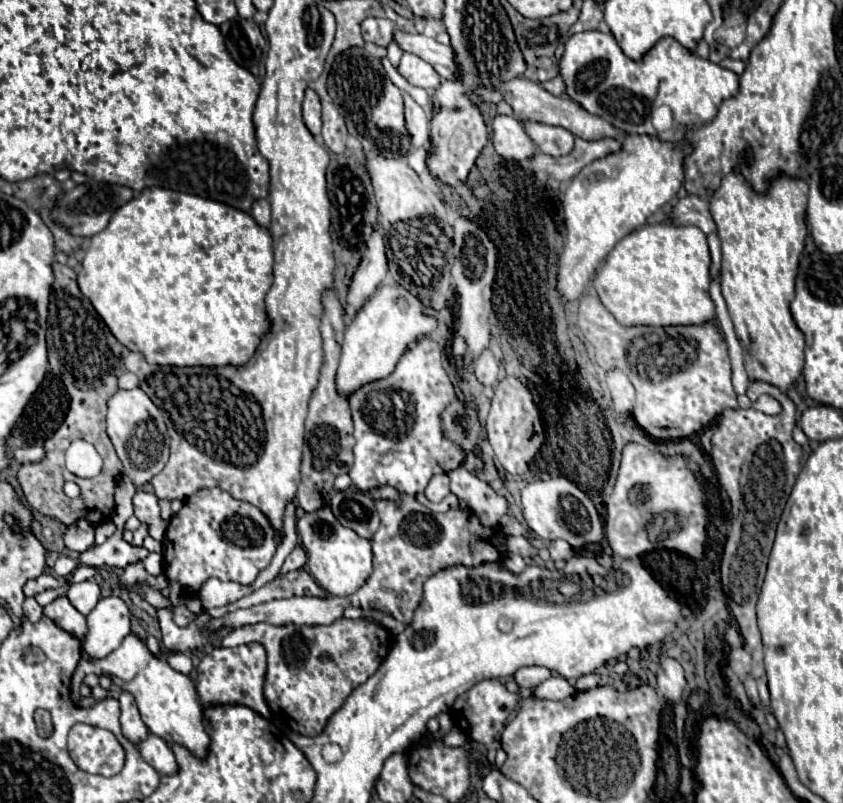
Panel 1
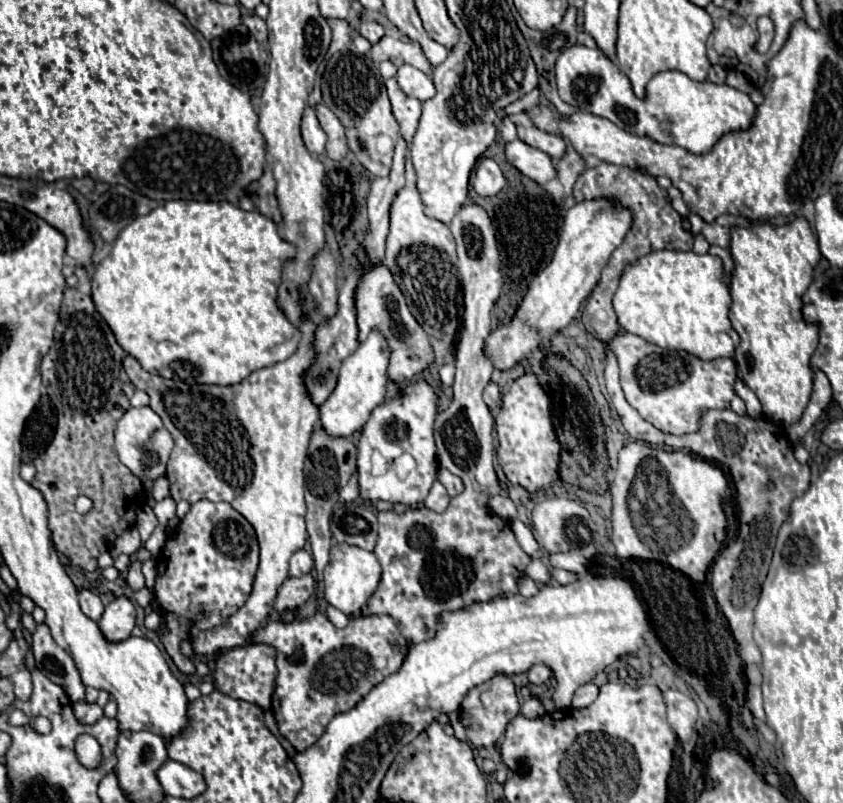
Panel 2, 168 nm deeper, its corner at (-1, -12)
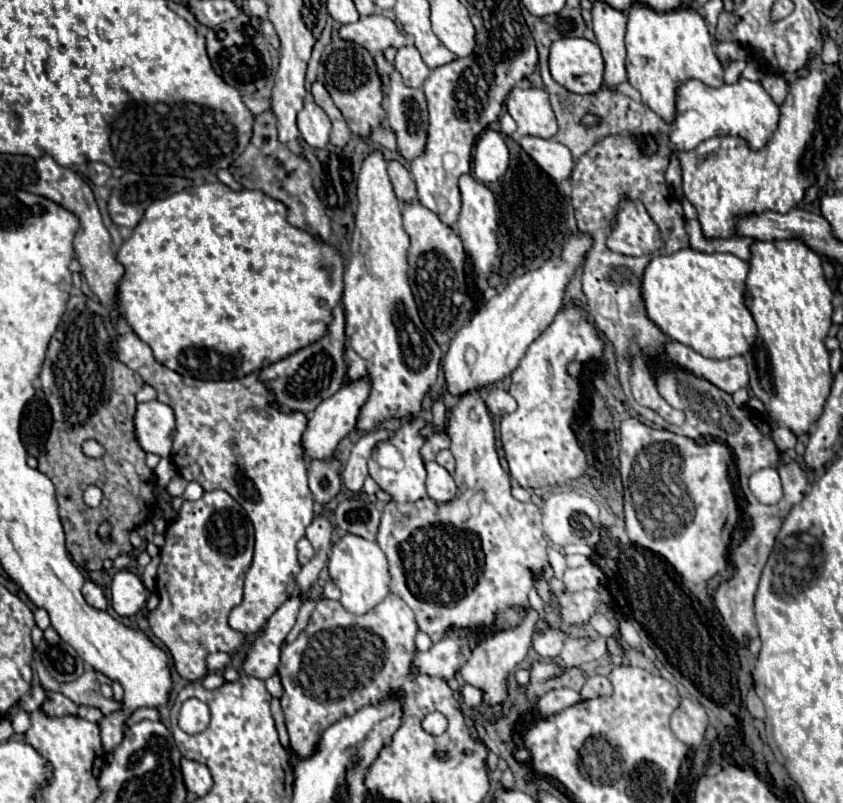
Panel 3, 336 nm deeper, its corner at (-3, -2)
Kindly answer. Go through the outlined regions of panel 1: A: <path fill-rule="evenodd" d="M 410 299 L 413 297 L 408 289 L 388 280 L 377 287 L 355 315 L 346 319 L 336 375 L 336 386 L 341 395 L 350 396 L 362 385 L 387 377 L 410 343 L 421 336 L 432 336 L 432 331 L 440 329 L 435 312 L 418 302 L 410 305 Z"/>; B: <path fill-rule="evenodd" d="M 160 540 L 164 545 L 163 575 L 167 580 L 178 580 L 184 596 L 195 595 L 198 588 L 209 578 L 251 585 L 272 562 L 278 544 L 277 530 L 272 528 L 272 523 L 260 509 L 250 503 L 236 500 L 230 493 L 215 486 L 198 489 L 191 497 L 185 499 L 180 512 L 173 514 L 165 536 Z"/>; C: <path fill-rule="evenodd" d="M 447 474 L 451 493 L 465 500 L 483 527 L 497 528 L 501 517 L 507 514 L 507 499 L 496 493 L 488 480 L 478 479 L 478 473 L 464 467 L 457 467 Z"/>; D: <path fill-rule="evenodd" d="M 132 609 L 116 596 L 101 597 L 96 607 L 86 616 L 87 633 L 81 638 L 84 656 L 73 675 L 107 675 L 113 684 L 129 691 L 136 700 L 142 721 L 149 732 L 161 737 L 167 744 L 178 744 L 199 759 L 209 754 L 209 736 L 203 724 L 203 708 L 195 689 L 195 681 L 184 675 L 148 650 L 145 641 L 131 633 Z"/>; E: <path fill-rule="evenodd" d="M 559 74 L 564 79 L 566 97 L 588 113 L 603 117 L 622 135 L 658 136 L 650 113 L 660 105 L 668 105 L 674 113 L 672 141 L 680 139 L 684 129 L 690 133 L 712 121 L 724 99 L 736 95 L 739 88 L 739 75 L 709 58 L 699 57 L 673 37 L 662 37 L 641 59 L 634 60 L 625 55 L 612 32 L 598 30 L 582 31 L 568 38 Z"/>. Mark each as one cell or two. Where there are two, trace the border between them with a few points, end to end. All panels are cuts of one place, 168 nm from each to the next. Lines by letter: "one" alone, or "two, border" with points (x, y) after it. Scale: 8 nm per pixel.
A: one
B: one
C: one
D: two, border (131, 633), (113, 651), (102, 658), (88, 659), (84, 654)
E: one

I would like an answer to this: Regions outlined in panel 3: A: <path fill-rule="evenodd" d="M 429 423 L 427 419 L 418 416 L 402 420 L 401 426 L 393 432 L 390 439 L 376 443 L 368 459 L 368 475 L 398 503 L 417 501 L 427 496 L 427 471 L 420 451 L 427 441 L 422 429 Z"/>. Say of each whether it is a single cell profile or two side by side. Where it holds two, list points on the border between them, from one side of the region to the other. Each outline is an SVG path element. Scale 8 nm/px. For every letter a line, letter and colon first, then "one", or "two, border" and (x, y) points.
A: one

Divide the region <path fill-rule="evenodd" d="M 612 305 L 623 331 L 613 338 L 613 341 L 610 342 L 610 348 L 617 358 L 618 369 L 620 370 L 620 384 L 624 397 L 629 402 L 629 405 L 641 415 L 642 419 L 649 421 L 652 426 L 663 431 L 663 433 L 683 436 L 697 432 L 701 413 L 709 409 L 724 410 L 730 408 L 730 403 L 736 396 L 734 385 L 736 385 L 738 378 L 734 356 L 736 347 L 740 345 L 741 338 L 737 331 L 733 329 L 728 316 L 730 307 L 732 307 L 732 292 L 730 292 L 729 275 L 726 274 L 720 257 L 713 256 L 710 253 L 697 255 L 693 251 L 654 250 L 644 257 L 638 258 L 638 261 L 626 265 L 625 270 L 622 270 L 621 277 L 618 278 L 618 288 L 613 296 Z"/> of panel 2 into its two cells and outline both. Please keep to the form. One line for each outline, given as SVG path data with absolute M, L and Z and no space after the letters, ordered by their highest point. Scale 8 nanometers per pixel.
M662 249L638 258L638 261L626 265L625 270L622 270L612 305L624 332L642 337L658 347L686 351L703 361L713 361L734 358L736 347L740 345L741 338L728 316L732 307L729 275L720 257L710 253L697 255L693 251Z
M620 332L610 342L611 351L617 358L620 370L620 384L626 401L642 419L649 421L663 433L674 436L696 433L699 427L701 413L709 409L724 410L730 408L731 401L735 398L738 370L734 358L720 358L713 361L703 361L686 351L673 351L648 343L642 337L632 333Z

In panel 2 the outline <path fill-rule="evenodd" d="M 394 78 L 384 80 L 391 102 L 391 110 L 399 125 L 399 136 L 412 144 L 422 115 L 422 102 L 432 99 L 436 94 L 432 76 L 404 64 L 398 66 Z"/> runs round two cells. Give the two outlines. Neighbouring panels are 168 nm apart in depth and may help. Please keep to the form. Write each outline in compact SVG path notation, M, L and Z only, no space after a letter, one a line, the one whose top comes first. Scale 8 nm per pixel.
M409 64L398 66L398 68L394 78L403 93L422 102L435 96L436 89L432 76L426 75L417 67Z
M387 78L384 83L393 116L399 125L399 136L410 145L422 115L422 101L403 93L395 78Z

